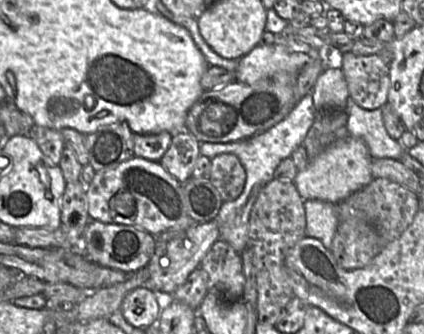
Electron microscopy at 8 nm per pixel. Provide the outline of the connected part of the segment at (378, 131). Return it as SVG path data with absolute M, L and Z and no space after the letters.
M349 99L346 111L348 135L363 140L372 159L400 160L405 149L400 141L392 139L387 133L381 108L367 110Z

